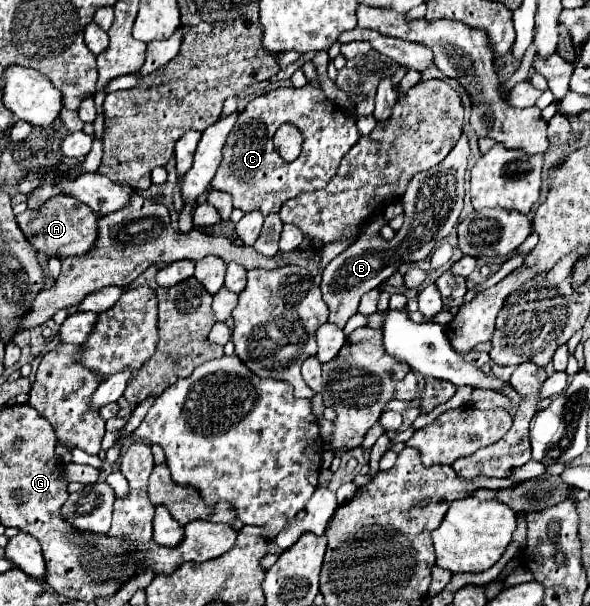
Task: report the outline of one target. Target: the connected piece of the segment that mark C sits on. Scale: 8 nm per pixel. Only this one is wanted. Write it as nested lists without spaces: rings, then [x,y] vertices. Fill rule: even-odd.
[[[307,83],[301,89],[295,89],[295,87],[273,89],[265,95],[251,99],[249,105],[239,113],[239,119],[237,119],[237,123],[235,123],[233,131],[229,133],[227,143],[223,147],[223,159],[217,169],[217,175],[211,181],[211,187],[217,191],[229,193],[233,197],[233,207],[237,207],[245,213],[253,211],[253,209],[259,209],[263,215],[279,213],[279,209],[285,201],[289,201],[301,193],[327,187],[331,177],[337,173],[341,159],[359,141],[359,137],[361,137],[361,133],[355,127],[355,117],[343,115],[341,107],[335,105],[333,101],[329,101],[319,87],[313,87],[311,83]],[[281,123],[293,123],[303,133],[304,142],[301,154],[291,163],[281,159],[273,147],[273,133],[277,131],[277,127]]]

